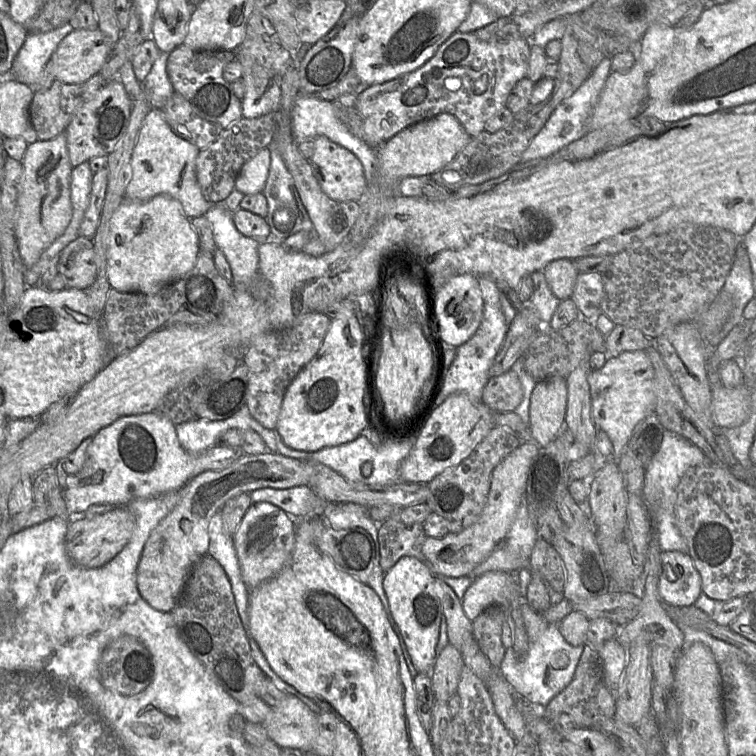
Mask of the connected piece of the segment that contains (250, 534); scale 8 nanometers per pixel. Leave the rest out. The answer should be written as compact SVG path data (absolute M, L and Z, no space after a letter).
M253 503L232 538L242 579L249 589L253 589L278 574L286 565L295 541L295 519L271 503Z

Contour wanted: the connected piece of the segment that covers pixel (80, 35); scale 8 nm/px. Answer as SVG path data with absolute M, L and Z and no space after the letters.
M97 28L74 29L59 43L51 55L55 80L81 84L99 73L112 46Z

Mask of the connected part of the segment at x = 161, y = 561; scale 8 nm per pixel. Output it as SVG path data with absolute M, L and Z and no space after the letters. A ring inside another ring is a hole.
M266 452L258 455L245 454L232 465L220 470L205 471L190 480L181 491L177 506L151 531L137 569L137 586L141 596L155 609L171 612L186 586L196 563L207 554L209 548L209 523L212 517L221 513L225 503L242 493L251 493L259 488L293 488L309 486L313 468L306 461L286 457L279 453Z

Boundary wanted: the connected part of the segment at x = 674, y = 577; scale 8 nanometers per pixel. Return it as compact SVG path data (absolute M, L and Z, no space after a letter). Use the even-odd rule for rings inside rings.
M661 551L658 592L673 606L692 606L703 593L701 576L690 556L681 551Z

